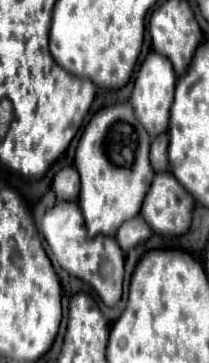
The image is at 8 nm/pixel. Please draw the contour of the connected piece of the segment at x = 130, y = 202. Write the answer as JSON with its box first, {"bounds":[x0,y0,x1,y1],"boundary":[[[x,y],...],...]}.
{"bounds":[75,102,155,236],"boundary":[[[129,102],[101,108],[85,126],[75,152],[75,168],[81,176],[79,206],[91,236],[115,236],[123,222],[139,214],[143,196],[155,176],[151,162],[147,160],[149,146],[151,138],[139,120],[135,120]]]}

